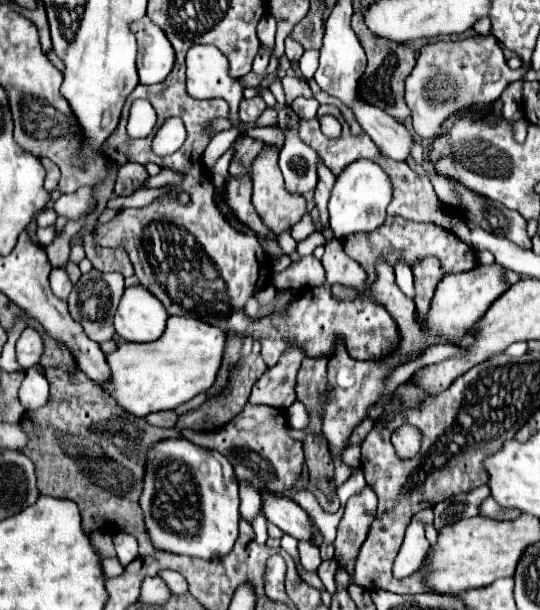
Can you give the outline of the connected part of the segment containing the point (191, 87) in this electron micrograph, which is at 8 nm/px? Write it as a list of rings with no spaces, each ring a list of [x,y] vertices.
[[[191,46],[187,52],[187,92],[193,98],[223,98],[231,106],[231,122],[239,124],[237,108],[243,86],[229,76],[229,60],[215,46]]]

